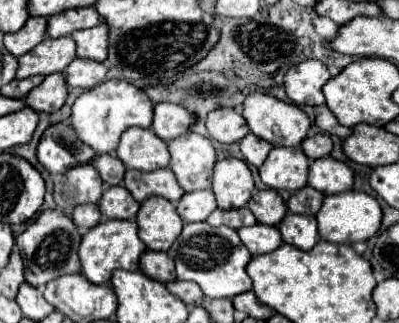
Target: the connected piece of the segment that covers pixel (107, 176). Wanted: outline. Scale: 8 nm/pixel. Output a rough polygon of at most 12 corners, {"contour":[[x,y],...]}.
{"contour":[[98,155],[94,167],[106,185],[120,185],[124,163]]}

